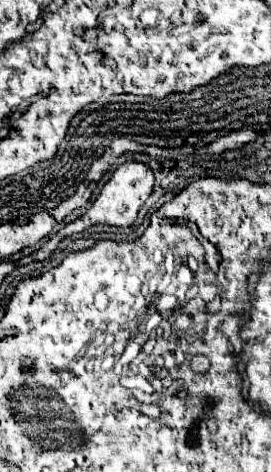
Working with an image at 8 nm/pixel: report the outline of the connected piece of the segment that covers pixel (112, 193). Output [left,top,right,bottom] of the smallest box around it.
[40,161,154,259]

